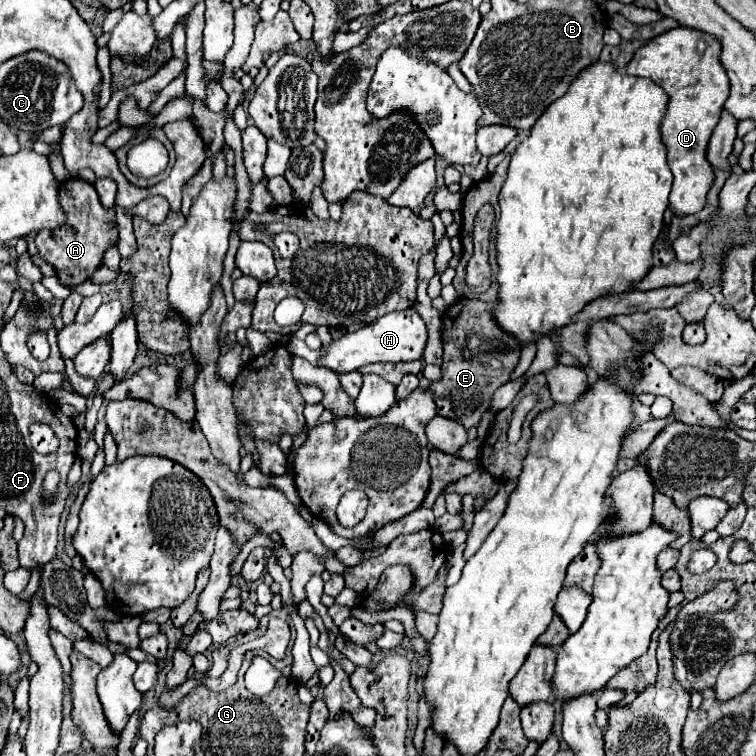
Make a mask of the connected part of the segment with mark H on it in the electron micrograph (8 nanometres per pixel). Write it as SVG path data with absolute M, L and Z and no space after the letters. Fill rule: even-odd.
M410 307L404 311L388 313L358 331L352 331L352 333L342 335L340 339L334 339L330 345L322 345L324 355L318 359L318 367L326 367L336 373L350 373L350 371L356 371L364 365L378 363L378 361L398 363L398 361L422 359L426 339L428 339L426 323L418 315L418 311L414 307Z

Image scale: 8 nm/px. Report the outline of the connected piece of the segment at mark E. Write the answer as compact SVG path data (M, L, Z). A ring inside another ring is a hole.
M462 297L454 305L450 305L442 315L440 339L444 347L444 355L442 355L444 377L442 381L432 383L434 401L438 407L438 415L458 421L466 429L478 427L482 415L490 407L490 399L494 391L506 381L510 381L510 373L516 367L518 355L522 351L512 337L506 337L506 333L498 329L490 313L492 307L494 307L492 303L482 303L478 299ZM476 333L478 333L478 341L476 341Z

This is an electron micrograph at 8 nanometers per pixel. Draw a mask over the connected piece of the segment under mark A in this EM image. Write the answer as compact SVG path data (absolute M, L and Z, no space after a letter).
M70 179L66 181L66 185L60 185L60 205L64 213L68 213L68 221L60 229L38 231L34 243L38 245L40 257L44 257L58 271L56 275L60 283L72 287L94 275L94 271L102 263L104 251L116 245L118 231L116 227L108 227L108 221L114 221L114 209L104 209L98 201L94 185L82 179Z

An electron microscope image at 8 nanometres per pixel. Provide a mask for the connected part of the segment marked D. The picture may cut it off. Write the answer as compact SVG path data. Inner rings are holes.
M676 27L642 45L626 67L628 75L654 81L670 97L660 133L667 149L668 166L674 173L668 207L676 217L698 213L704 207L706 193L714 181L714 169L707 159L708 139L720 121L720 111L730 95L730 83L718 63L718 53L720 43L712 35L688 27Z

